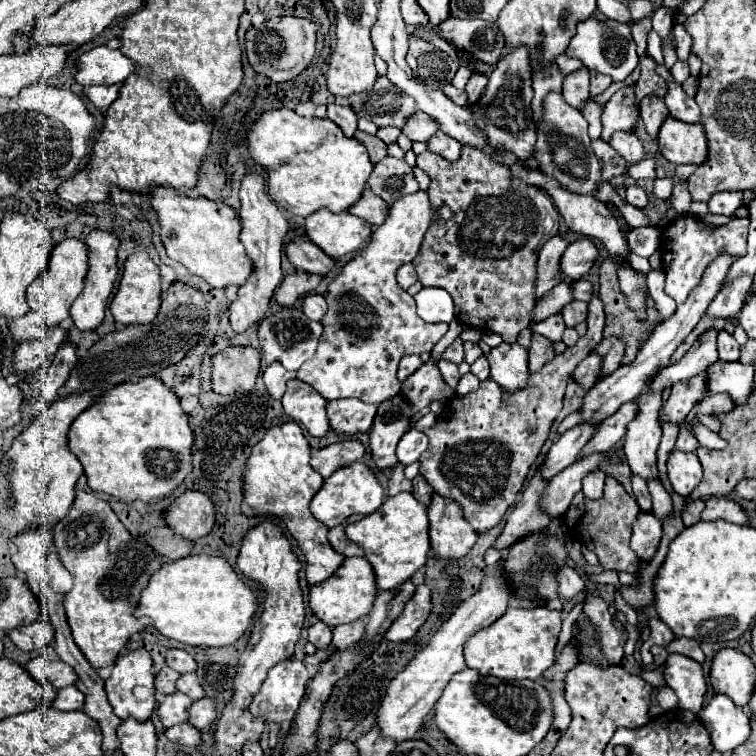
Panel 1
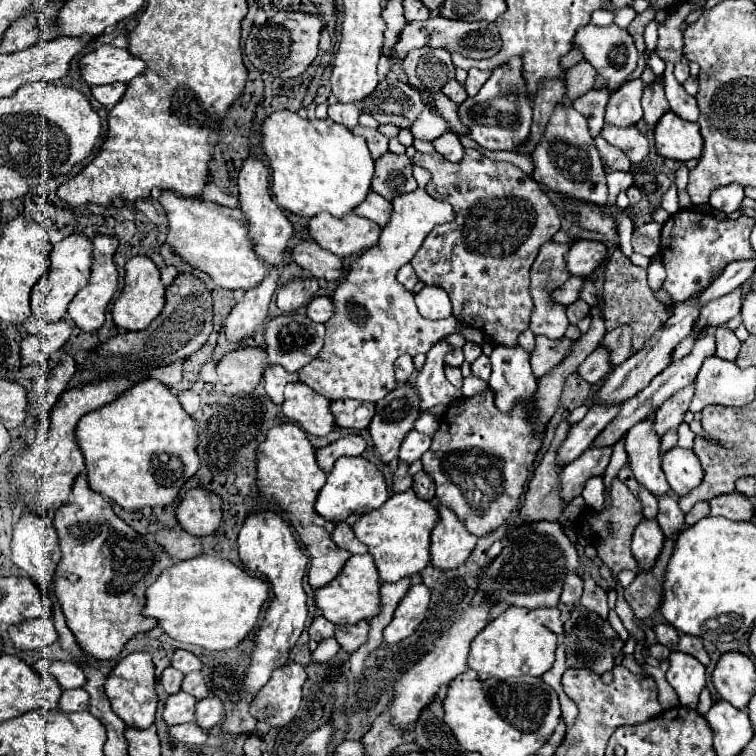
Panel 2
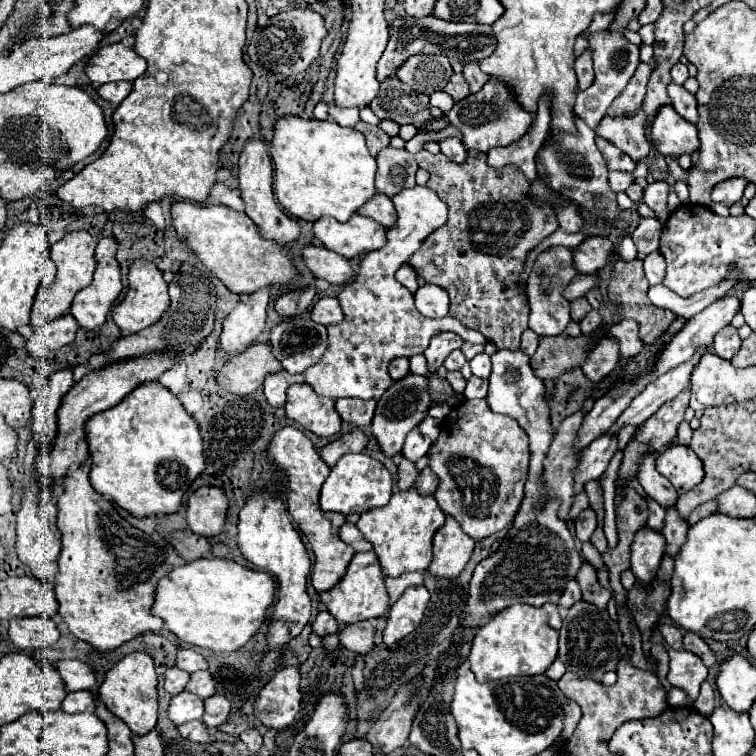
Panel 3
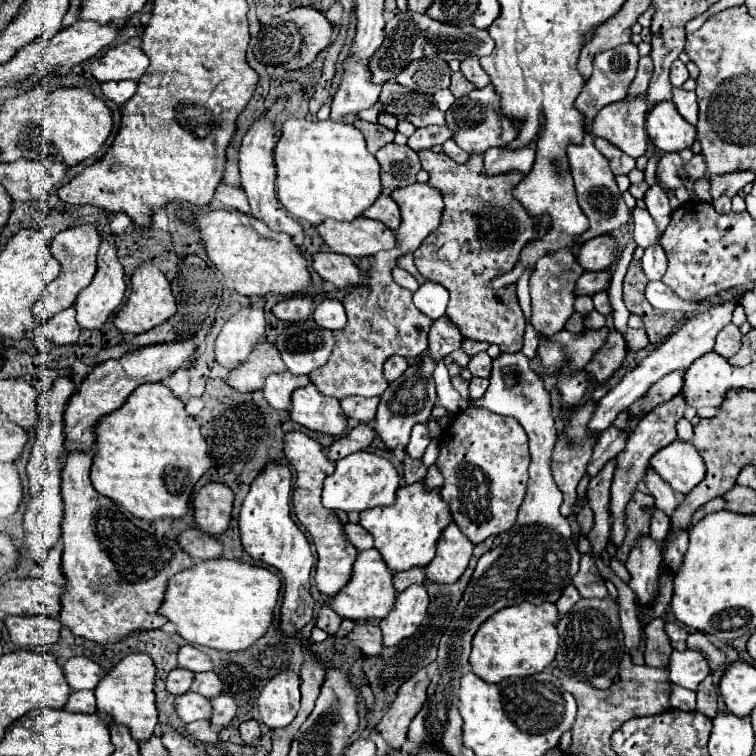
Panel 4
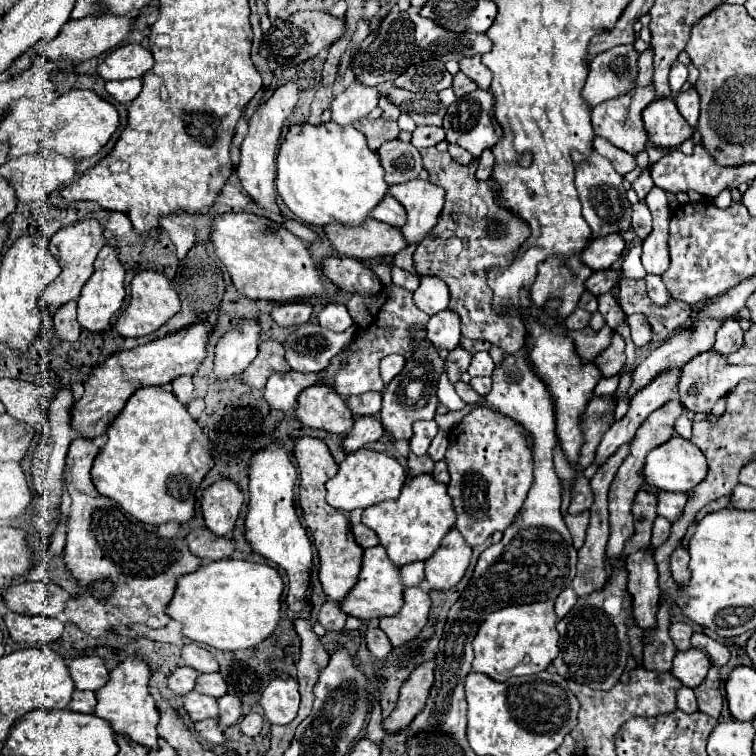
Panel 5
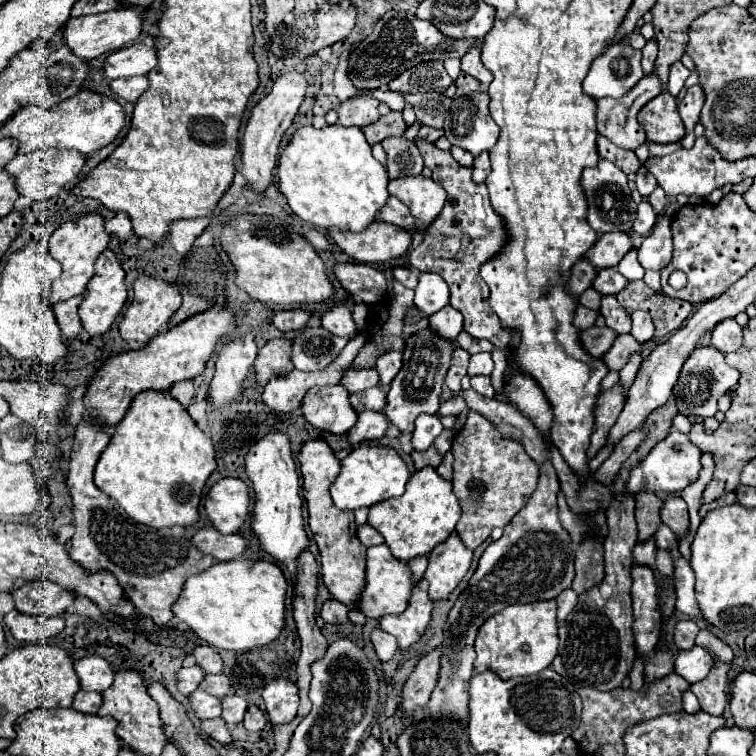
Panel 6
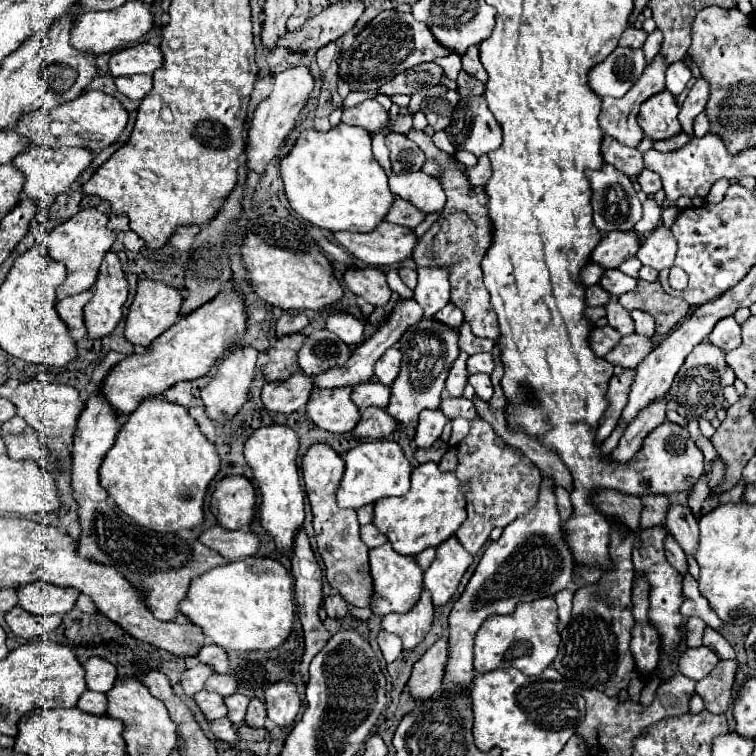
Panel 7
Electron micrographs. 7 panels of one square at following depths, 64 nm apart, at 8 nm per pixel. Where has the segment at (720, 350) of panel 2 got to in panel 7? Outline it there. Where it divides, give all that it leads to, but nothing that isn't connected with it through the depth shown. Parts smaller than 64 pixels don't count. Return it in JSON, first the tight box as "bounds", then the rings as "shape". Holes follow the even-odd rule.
{"bounds":[708,316,742,352],"shape":[[[728,316],[728,318],[720,320],[720,322],[716,324],[716,328],[710,332],[708,340],[710,340],[714,346],[722,348],[724,352],[730,352],[730,350],[738,348],[738,346],[740,346],[740,342],[742,342],[738,322],[736,322],[732,316]]]}

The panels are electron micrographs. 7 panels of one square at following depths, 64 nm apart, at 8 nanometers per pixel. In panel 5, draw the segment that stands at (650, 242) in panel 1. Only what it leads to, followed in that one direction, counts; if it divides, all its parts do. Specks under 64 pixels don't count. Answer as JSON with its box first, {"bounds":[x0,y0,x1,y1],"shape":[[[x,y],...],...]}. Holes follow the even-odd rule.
{"bounds":[632,202,652,240],"shape":[[[638,202],[632,206],[632,230],[640,240],[646,240],[652,232],[652,216],[644,202]]]}

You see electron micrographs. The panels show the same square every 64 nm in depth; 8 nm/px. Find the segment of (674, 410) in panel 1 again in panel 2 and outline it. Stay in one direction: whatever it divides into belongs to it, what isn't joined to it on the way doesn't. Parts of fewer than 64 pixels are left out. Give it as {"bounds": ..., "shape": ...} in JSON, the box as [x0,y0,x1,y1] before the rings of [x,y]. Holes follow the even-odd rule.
{"bounds":[654,384,694,436],"shape":[[[688,384],[688,388],[682,388],[680,392],[676,392],[676,396],[668,398],[668,402],[664,402],[658,412],[656,412],[656,420],[654,420],[654,430],[664,436],[666,430],[676,430],[682,422],[684,422],[684,414],[688,412],[688,406],[692,402],[694,396],[694,384]]]}

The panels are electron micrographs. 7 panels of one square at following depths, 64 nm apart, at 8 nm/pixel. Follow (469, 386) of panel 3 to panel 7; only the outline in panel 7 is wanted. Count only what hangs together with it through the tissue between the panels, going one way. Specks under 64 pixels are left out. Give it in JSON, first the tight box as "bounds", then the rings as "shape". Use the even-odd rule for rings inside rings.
{"bounds":[468,374,494,400],"shape":[[[474,374],[468,378],[468,382],[474,386],[476,394],[482,398],[482,400],[490,400],[492,394],[494,394],[494,388],[492,388],[492,382],[490,382],[490,376],[488,374]]]}

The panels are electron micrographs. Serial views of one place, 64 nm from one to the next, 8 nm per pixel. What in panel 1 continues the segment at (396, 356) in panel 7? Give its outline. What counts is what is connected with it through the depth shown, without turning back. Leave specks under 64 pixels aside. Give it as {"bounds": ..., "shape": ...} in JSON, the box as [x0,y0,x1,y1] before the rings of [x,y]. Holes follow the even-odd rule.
{"bounds":[398,356,422,382],"shape":[[[404,356],[404,360],[400,360],[400,368],[398,368],[398,380],[404,382],[412,372],[416,372],[420,368],[422,358],[420,356]]]}

